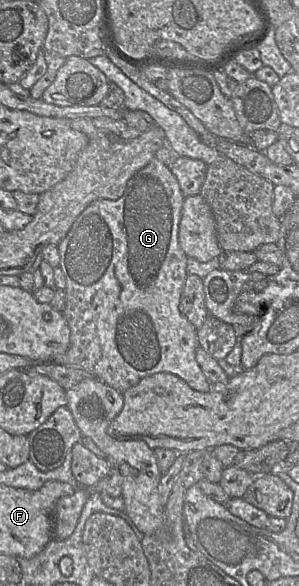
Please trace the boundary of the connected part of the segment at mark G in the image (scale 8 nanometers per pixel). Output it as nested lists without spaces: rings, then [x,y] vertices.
[[[155,157],[130,178],[124,194],[119,199],[95,200],[77,217],[67,235],[57,245],[60,255],[59,266],[66,279],[66,305],[62,314],[70,328],[70,346],[63,355],[54,359],[54,363],[83,369],[122,394],[138,384],[143,378],[160,372],[178,376],[196,391],[208,392],[210,390],[212,384],[204,375],[195,357],[196,349],[199,347],[197,330],[180,311],[180,298],[188,275],[186,271],[187,255],[181,249],[178,241],[184,199],[179,183],[171,169]]]

